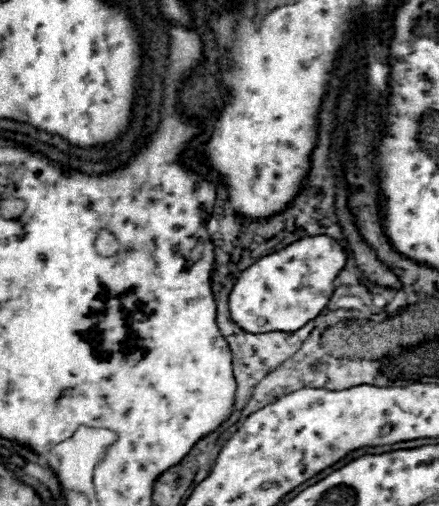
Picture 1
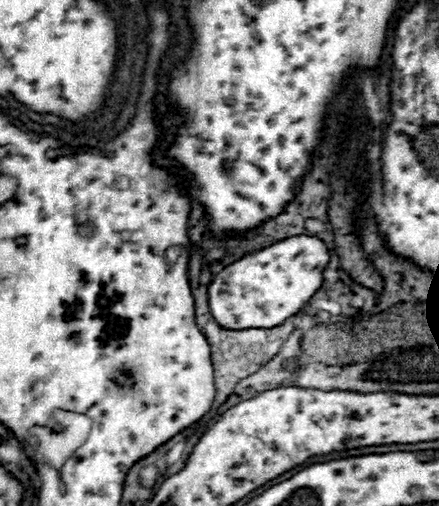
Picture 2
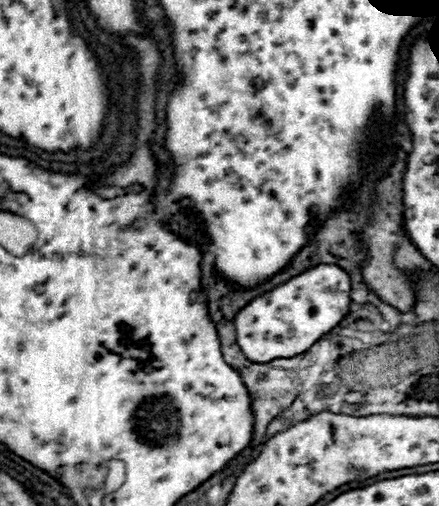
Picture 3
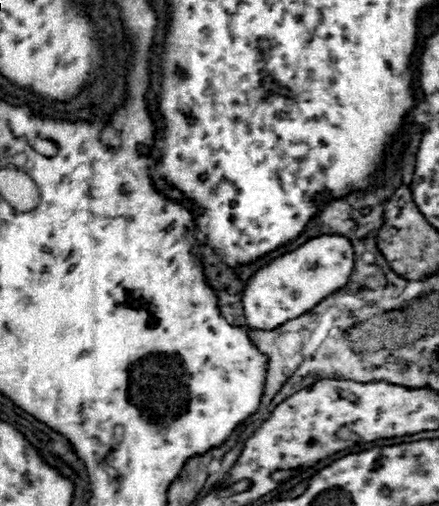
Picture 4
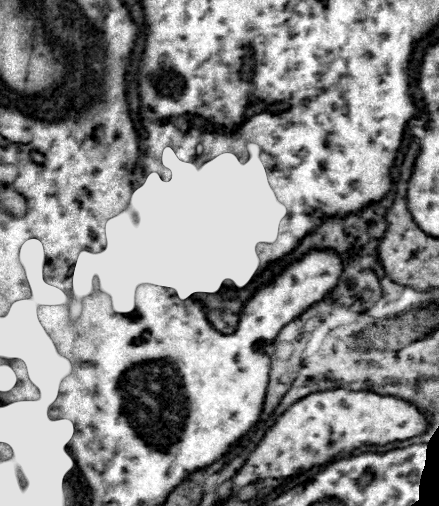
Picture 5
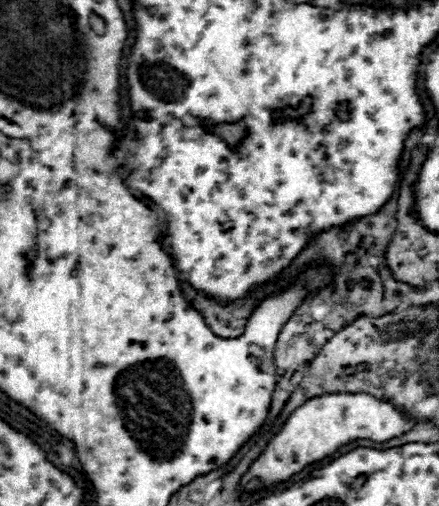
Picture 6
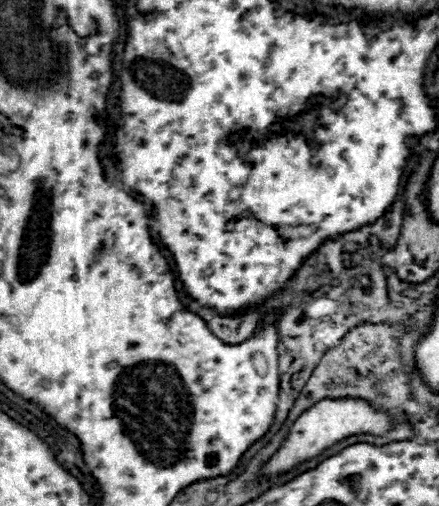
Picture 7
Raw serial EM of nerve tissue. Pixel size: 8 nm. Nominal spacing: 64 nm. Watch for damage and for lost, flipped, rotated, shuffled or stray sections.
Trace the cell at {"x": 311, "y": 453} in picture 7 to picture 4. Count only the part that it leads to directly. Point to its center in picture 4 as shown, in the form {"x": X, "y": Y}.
{"x": 321, "y": 421}

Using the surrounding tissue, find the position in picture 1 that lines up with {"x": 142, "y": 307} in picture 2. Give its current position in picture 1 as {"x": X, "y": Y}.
{"x": 164, "y": 317}

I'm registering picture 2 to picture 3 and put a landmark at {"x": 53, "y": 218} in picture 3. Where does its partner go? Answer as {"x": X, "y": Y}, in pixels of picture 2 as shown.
{"x": 37, "y": 172}

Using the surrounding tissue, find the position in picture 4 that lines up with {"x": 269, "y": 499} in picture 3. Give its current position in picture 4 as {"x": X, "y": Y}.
{"x": 269, "y": 463}

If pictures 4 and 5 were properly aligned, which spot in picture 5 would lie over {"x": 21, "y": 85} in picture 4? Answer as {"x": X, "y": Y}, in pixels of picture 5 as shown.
{"x": 12, "y": 97}

